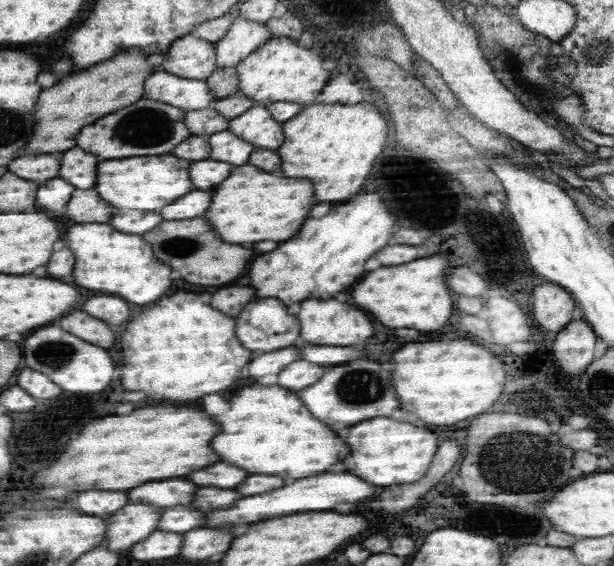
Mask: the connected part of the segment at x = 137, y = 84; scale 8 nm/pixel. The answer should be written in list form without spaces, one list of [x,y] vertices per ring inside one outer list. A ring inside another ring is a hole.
[[[131,48],[129,52],[121,52],[105,64],[97,64],[97,68],[85,68],[83,72],[65,76],[61,82],[41,92],[41,104],[37,104],[37,136],[29,141],[29,148],[24,148],[25,154],[51,154],[75,148],[77,132],[83,126],[93,124],[101,116],[107,116],[141,100],[143,80],[153,74],[153,70],[155,68],[147,60],[147,56],[141,50]]]

